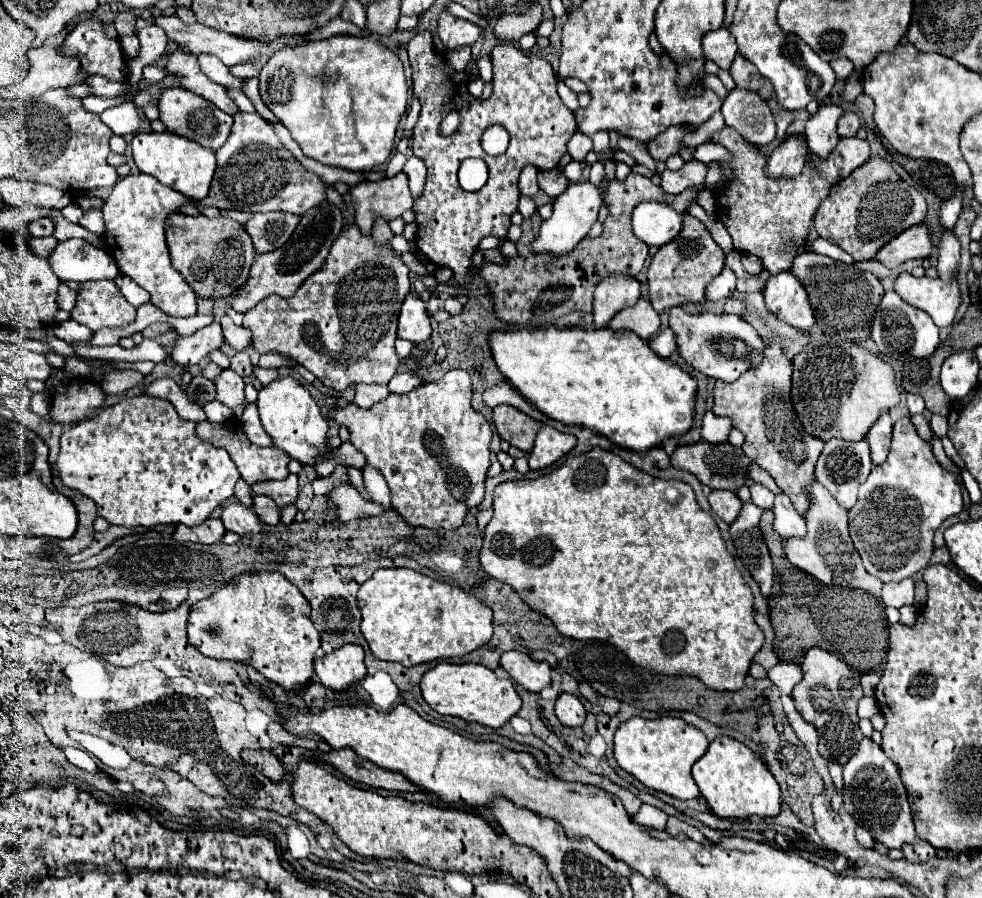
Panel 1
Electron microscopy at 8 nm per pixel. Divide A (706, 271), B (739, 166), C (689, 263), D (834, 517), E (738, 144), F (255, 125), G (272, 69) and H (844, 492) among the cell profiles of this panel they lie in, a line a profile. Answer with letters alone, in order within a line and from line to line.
A C
B E
D
F
G
H

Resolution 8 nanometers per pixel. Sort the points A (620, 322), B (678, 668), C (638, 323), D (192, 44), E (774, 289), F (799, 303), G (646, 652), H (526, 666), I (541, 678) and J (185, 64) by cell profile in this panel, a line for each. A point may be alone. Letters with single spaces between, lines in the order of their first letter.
A C
B G
D
E F
H I
J

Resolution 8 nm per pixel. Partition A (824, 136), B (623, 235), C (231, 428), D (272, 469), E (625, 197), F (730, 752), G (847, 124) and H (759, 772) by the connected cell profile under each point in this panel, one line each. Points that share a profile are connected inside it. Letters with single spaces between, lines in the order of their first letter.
A
B E
C D
F H
G

